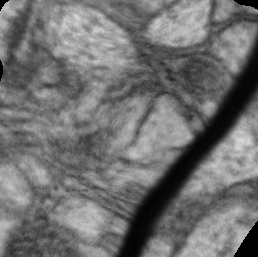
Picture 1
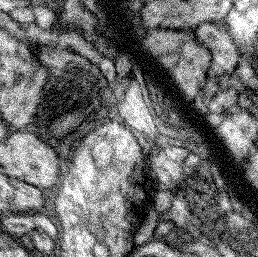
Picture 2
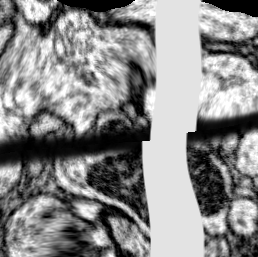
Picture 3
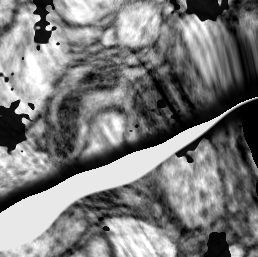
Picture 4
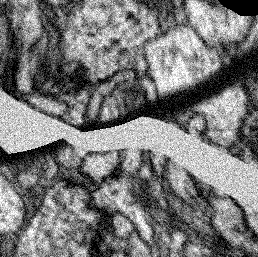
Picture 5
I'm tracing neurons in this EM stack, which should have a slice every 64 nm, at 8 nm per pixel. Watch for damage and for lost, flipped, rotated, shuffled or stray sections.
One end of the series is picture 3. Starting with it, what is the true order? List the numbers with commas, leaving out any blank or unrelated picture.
3, 4, 1, 5, 2

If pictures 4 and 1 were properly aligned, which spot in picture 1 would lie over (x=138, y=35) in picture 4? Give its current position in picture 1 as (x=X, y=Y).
(x=85, y=205)

